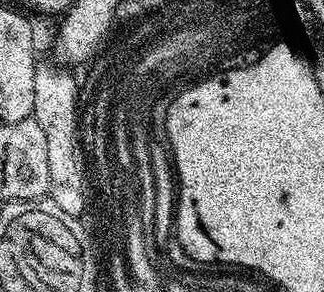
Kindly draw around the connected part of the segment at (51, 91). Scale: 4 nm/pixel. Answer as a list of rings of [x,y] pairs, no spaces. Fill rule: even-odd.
[[[41,62],[37,65],[32,119],[37,120],[39,126],[43,126],[43,135],[47,137],[47,162],[51,165],[49,196],[53,203],[60,204],[69,212],[78,212],[82,204],[82,187],[76,157],[82,152],[82,147],[79,139],[77,80],[69,73],[72,71],[68,67],[53,64]]]

